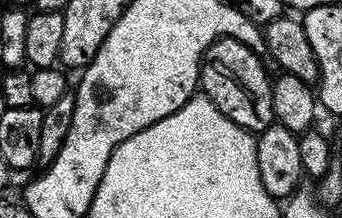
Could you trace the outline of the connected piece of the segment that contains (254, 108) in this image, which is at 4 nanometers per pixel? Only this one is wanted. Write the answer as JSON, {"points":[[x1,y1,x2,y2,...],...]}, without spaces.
{"points":[[219,37,206,48,202,56,202,70,198,72,200,89,232,123,251,135,263,133,275,124,272,111,272,77,262,66,263,58,253,53,243,41]]}

